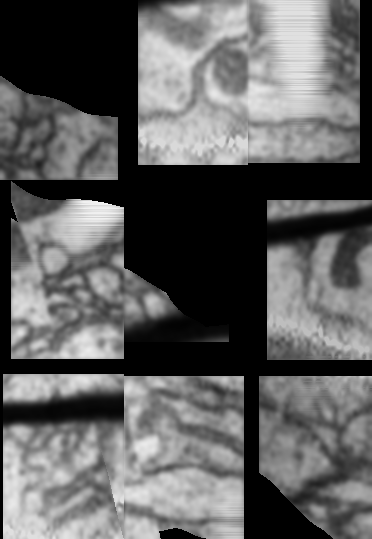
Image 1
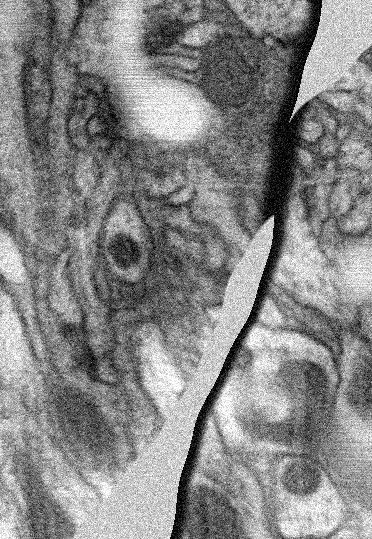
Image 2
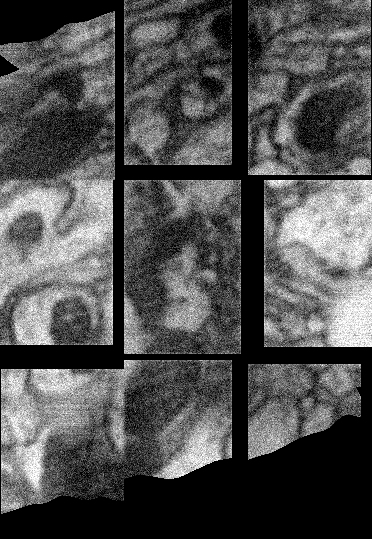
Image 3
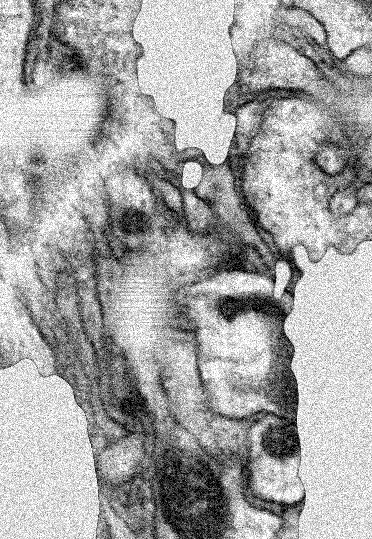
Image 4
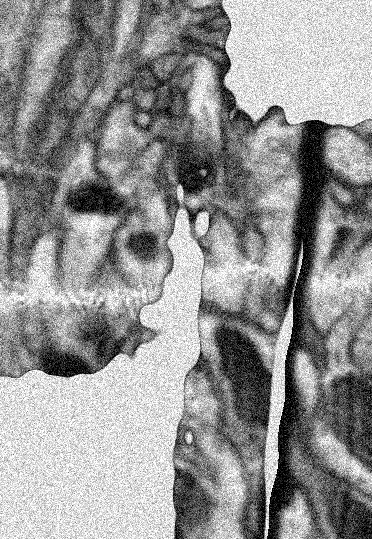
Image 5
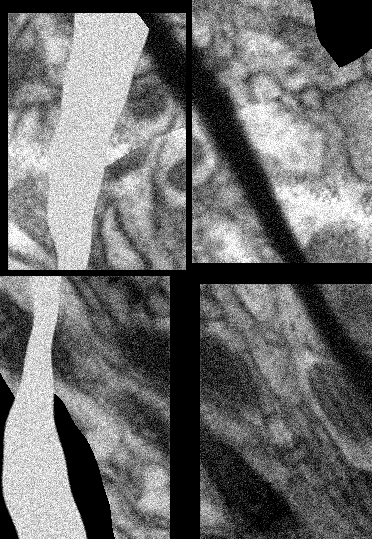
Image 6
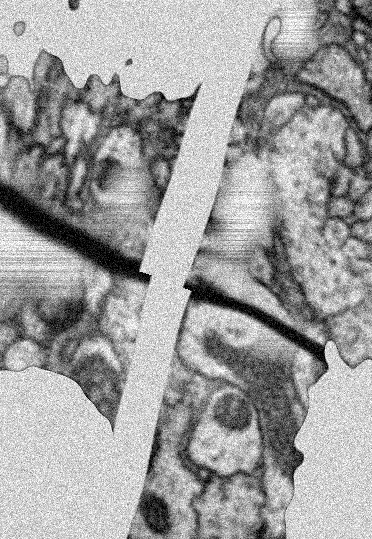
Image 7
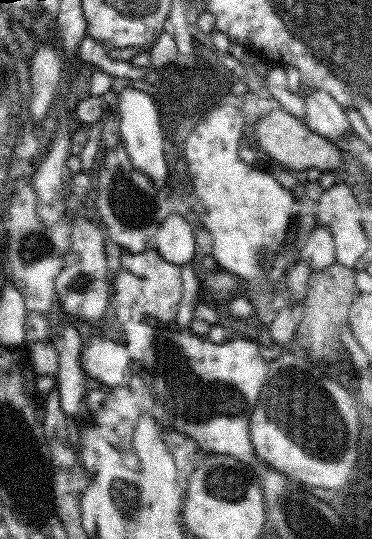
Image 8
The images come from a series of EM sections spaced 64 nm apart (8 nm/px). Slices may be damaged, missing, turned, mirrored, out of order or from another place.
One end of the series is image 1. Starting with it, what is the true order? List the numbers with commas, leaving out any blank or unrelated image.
1, 4, 7, 2, 6, 5, 8, 3

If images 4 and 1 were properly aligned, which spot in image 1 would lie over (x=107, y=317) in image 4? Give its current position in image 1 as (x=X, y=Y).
(x=177, y=392)

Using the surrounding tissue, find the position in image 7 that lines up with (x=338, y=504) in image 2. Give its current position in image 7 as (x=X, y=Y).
(x=253, y=451)

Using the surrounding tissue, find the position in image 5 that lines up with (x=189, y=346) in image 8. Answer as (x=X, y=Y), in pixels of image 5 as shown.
(x=256, y=343)

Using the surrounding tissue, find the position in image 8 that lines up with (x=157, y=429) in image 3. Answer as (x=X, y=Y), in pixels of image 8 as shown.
(x=345, y=429)

